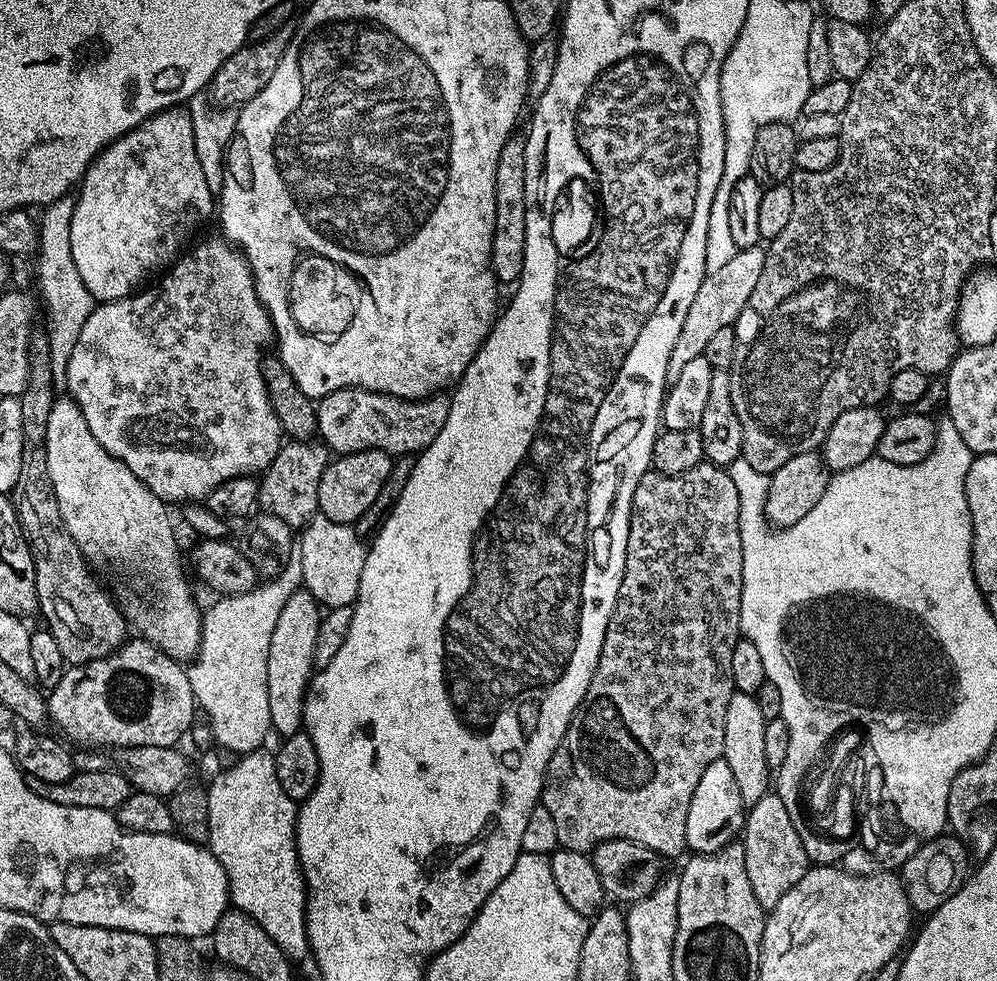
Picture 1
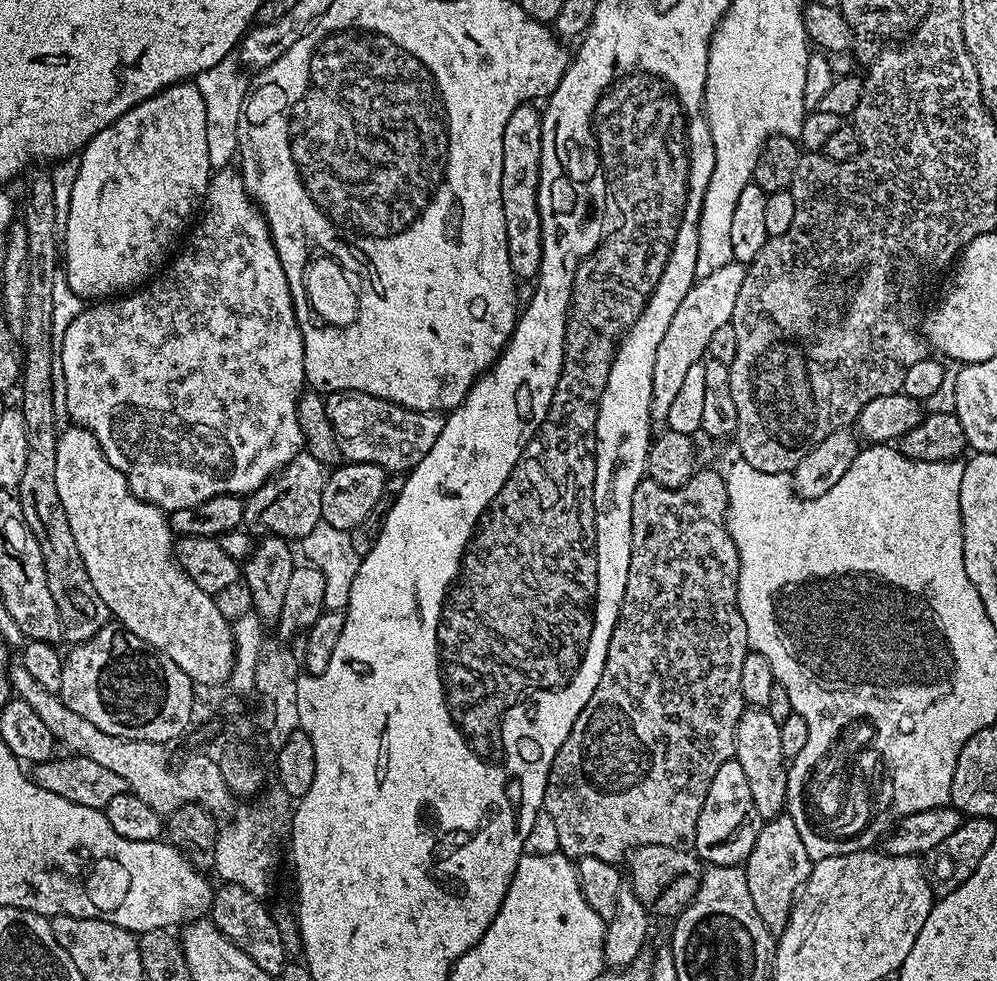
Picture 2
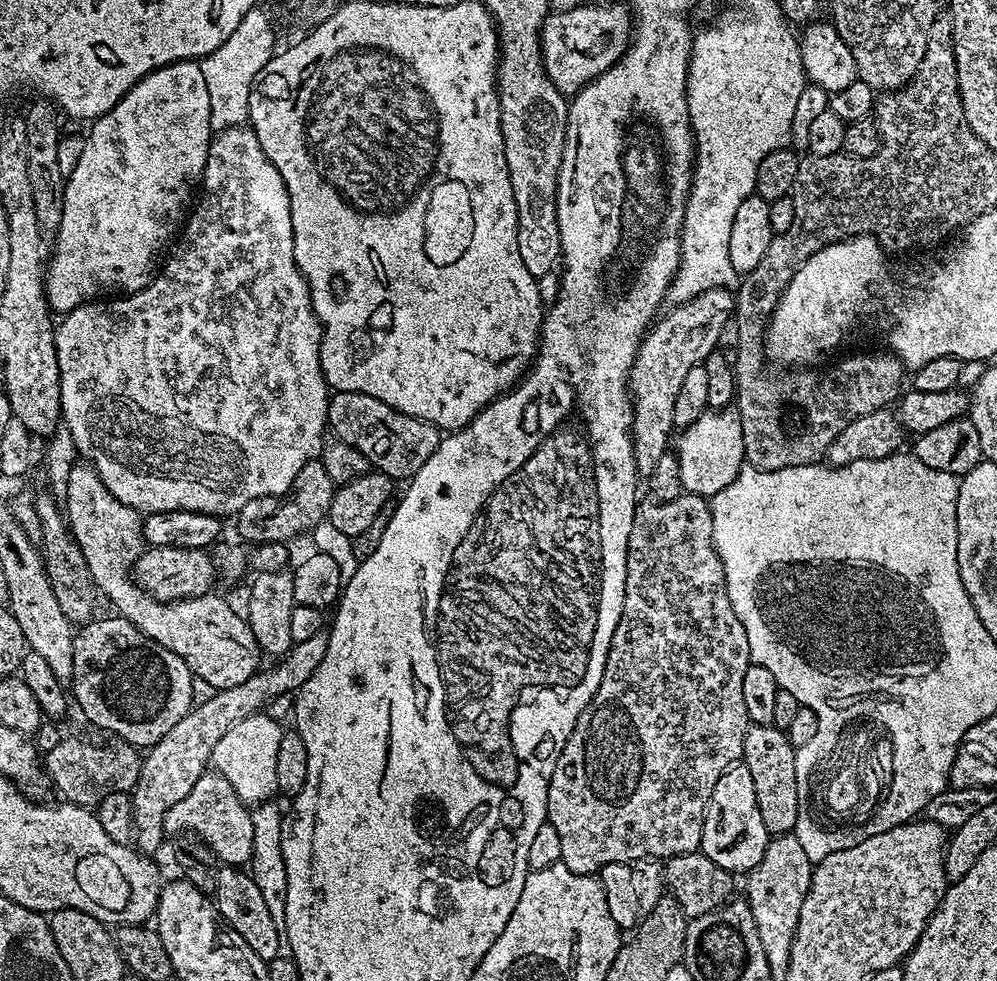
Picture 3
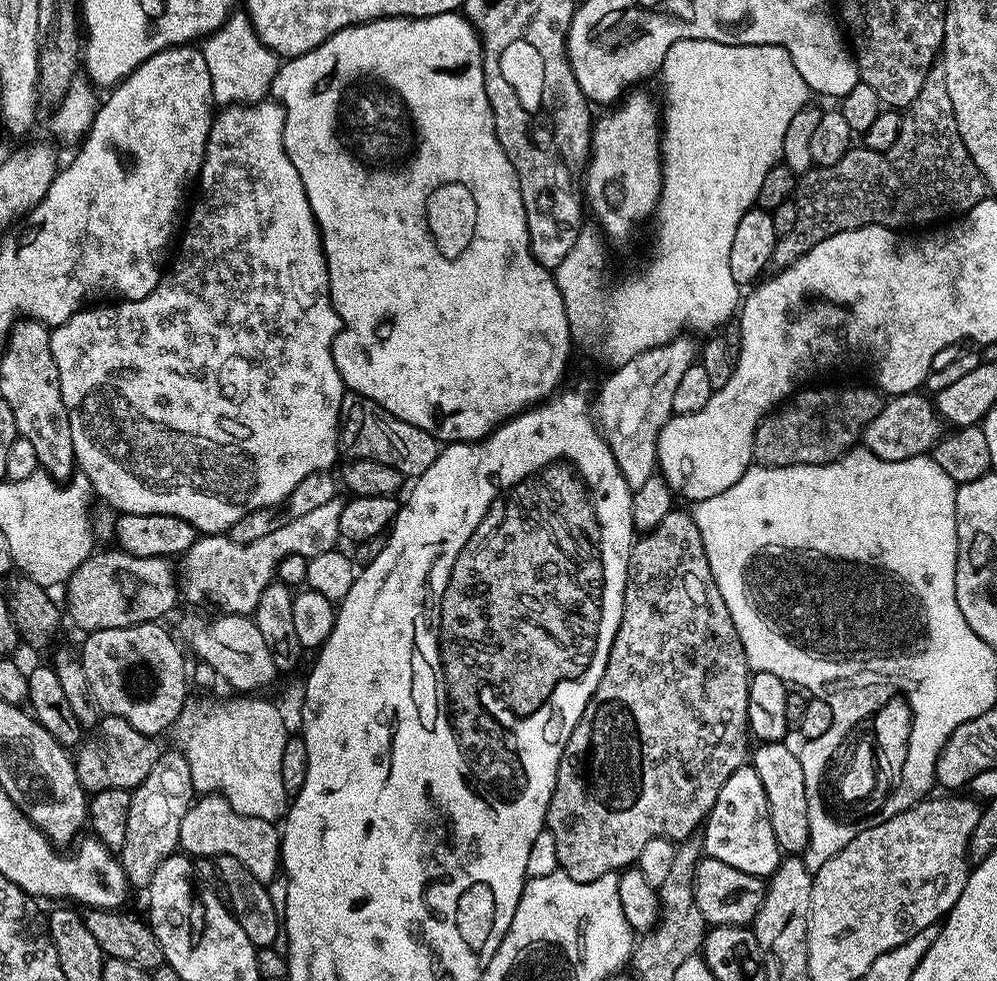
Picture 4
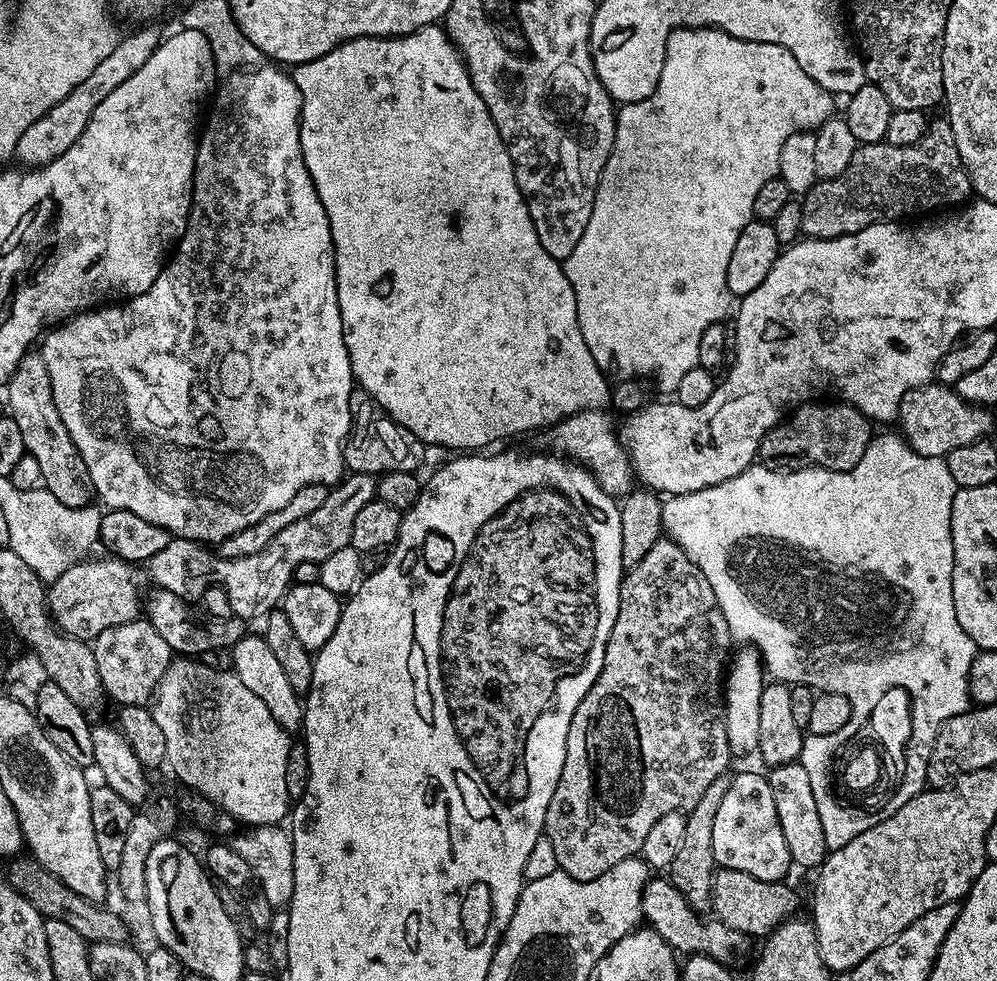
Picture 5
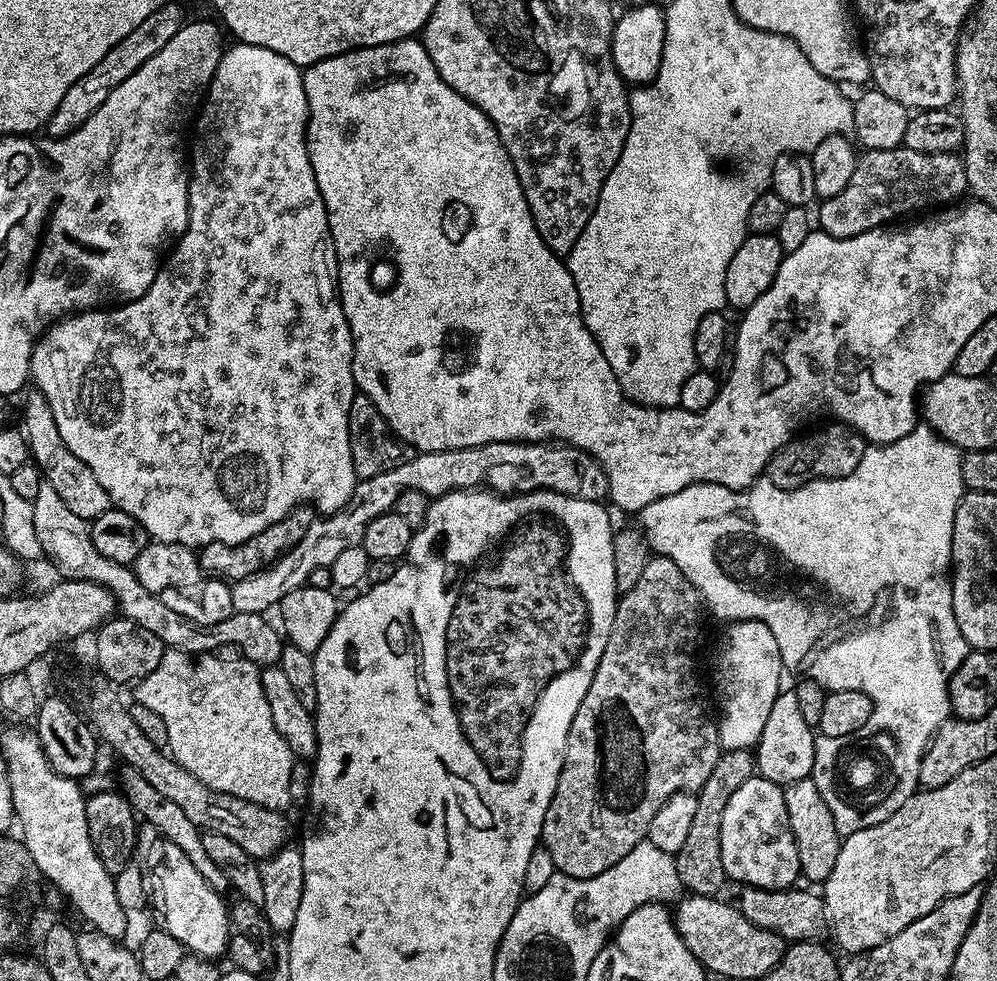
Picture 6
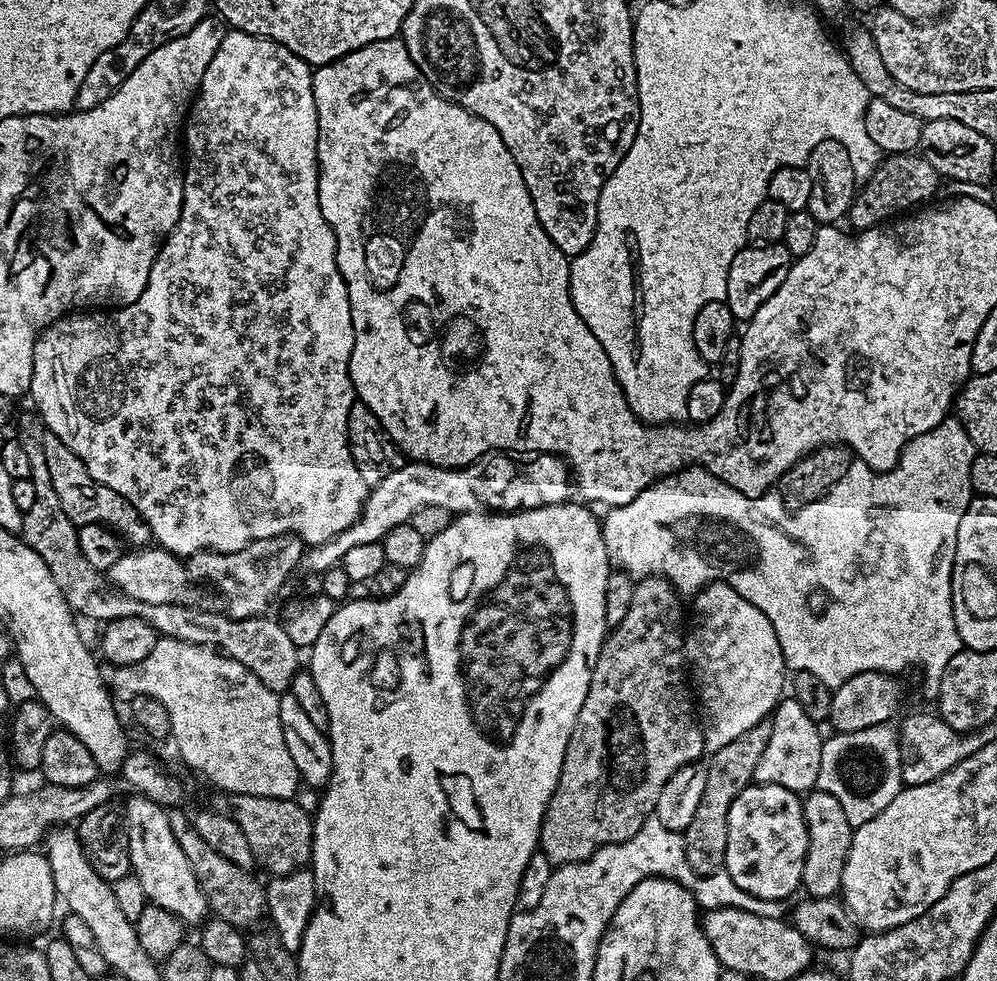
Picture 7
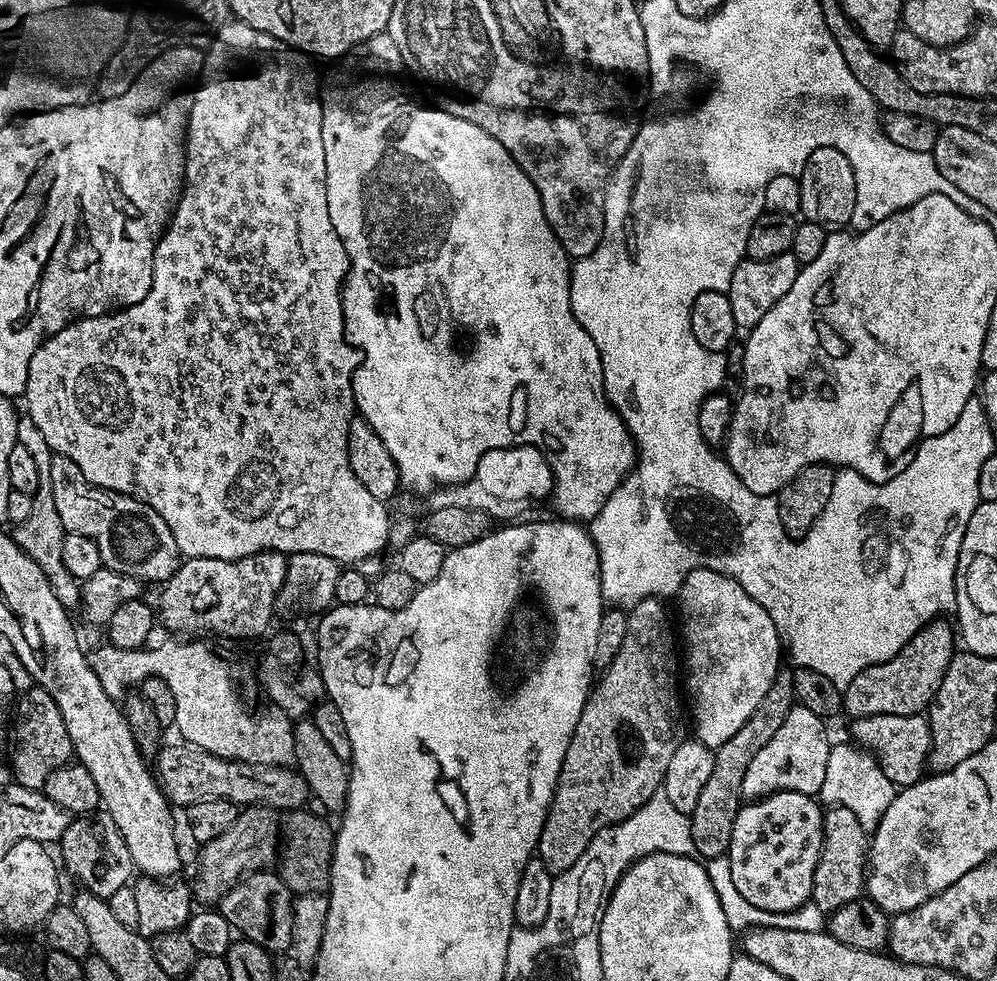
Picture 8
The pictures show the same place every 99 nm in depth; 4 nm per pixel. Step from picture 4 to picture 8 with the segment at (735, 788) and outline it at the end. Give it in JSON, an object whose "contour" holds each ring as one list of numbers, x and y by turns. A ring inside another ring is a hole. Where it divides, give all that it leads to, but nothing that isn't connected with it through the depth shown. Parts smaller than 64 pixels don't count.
{"contour":[[775,792,741,807,726,855,734,886,746,902,771,912,793,912,811,901,814,866,824,841,825,809,819,806,806,794]]}

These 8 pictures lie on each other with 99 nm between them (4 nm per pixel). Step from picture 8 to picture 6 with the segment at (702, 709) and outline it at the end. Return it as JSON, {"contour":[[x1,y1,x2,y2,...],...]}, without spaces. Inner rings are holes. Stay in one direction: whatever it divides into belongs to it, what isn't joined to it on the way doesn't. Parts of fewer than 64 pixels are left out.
{"contour":[[737,620,725,628,728,629,720,640,720,653,716,656,716,696,720,699,720,716,718,715,716,729,723,751,743,748,752,750,762,738,762,726,766,726,766,718,774,707,774,698,778,698,782,690,780,675,785,675,786,669,778,650,778,641,774,634,770,634,770,626,760,620]]}

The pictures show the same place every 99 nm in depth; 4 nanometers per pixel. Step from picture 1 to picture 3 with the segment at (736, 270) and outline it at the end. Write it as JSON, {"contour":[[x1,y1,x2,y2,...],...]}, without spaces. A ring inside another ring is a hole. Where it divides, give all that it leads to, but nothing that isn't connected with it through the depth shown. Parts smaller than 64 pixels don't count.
{"contour":[[726,288,706,290,693,300,677,304,668,311,672,312,665,311,644,333,628,375,628,391,632,401,632,445,636,475,640,478,649,476,662,459,662,454,669,451,674,436,672,423,678,389,682,387,689,370,703,364,706,357,717,351,718,334,722,334,722,326,726,326,726,322,734,316,734,296]]}

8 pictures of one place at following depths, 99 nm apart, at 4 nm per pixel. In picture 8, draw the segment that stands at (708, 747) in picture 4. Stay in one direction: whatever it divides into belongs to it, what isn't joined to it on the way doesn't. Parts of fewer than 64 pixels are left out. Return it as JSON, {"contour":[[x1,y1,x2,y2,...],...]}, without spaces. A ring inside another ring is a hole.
{"contour":[[653,598,638,602,633,608,627,609,626,636,622,641,622,646,619,647,618,654,615,654,613,661,610,662,608,668,602,672,599,679,595,681,594,687,589,691,588,701,584,704,582,714,578,718,578,726,574,726,574,734,570,738,570,746,566,746,566,758,562,758,562,770,556,779,556,789,544,819,538,845,538,857,545,863,546,870,550,873,559,874,570,870,570,866,574,866,574,862,578,862,578,858,582,858,582,850,586,850,586,846,590,846,594,834,598,834,603,828,608,828,615,824,617,820,630,818,630,814,634,814,634,810,641,808,651,796,657,795,661,791,664,775,674,755,674,750,686,739,686,733,684,733,686,708,685,705,684,708,680,705,682,684,681,681,680,684,676,681,676,672,678,676,678,640,674,635,673,621,672,624,668,621,668,612,664,609,664,604,665,601,663,599]]}

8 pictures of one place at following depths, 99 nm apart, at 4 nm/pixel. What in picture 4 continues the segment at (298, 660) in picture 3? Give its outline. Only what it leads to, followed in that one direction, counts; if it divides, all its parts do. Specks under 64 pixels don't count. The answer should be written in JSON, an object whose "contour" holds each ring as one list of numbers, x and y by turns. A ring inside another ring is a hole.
{"contour":[[161,751,154,770,150,770,132,792,130,814,126,818,126,842,122,842,122,850,118,853,122,870,133,889,146,890,154,878,154,870,180,848,180,823,186,818,186,810,193,799,190,767,183,753]]}

